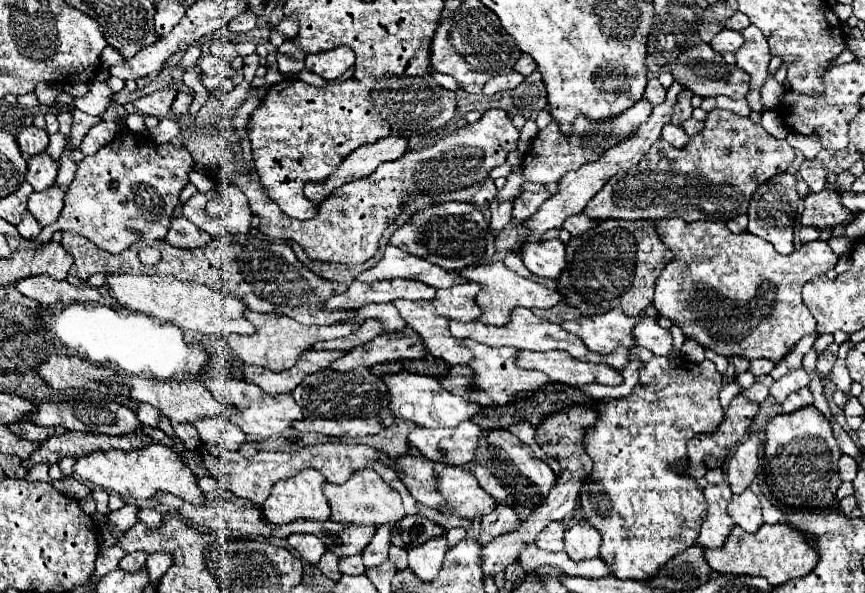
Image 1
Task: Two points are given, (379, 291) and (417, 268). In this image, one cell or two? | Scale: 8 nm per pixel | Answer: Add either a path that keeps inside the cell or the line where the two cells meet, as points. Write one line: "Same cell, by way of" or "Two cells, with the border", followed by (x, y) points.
Two cells, with the border (356, 280), (363, 283), (374, 283), (383, 279), (414, 279), (422, 281), (438, 290)

